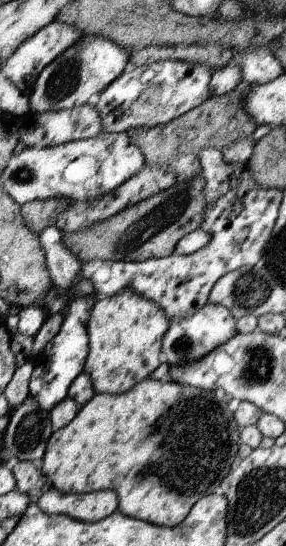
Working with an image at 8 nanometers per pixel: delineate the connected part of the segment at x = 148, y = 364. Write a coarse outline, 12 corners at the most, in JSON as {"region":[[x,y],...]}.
{"region":[[122,290],[88,318],[84,372],[124,394],[163,363],[169,320]]}

